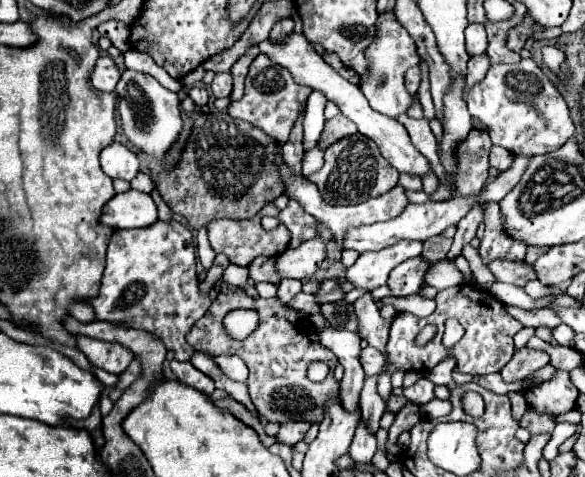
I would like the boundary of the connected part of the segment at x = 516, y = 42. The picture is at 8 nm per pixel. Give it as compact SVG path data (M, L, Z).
M524 16L524 20L516 26L516 28L512 28L510 30L510 34L508 34L508 48L510 50L514 50L514 52L520 52L522 48L524 48L524 44L526 44L526 40L530 38L530 26L534 24L534 20L530 18L530 16Z

